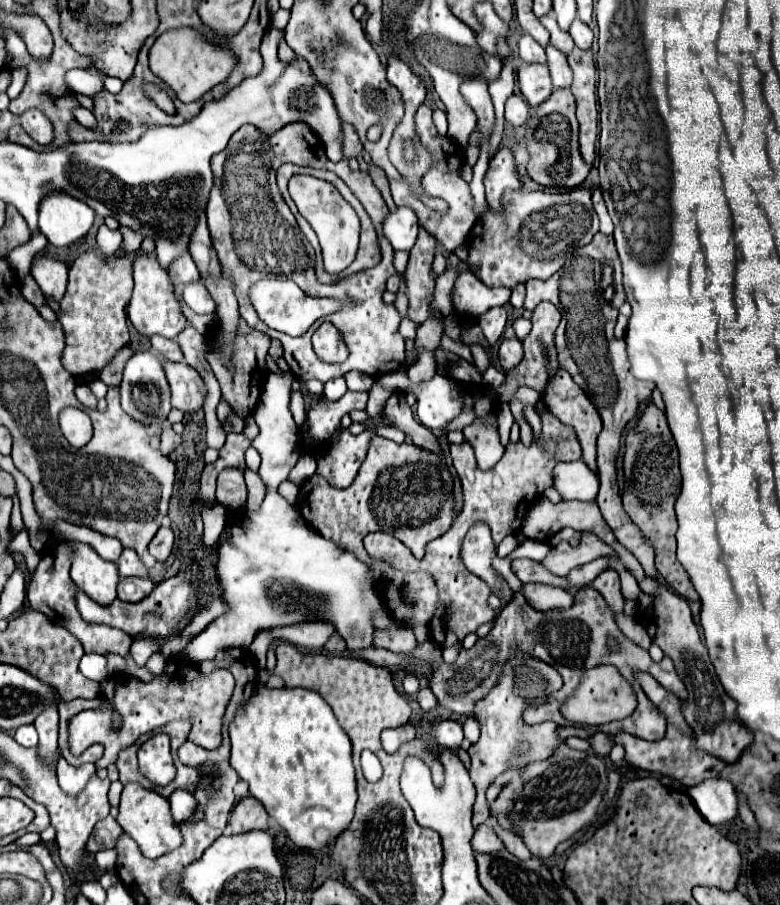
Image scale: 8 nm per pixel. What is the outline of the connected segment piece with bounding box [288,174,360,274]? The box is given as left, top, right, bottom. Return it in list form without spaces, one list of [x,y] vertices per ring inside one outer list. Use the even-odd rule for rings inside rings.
[[[292,176],[288,182],[288,190],[292,200],[298,206],[298,212],[310,222],[314,228],[320,246],[322,246],[322,256],[324,256],[324,268],[326,272],[342,272],[356,256],[358,248],[358,234],[360,234],[360,220],[356,212],[350,208],[350,204],[340,196],[340,192],[324,180],[318,180],[314,176]]]

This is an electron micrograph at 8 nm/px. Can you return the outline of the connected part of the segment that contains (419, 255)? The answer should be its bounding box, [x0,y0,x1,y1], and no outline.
[404,228,436,324]

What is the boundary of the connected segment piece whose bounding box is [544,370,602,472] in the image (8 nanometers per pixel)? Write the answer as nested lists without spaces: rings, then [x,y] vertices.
[[[558,370],[556,376],[550,380],[550,384],[546,388],[544,404],[560,422],[574,428],[574,432],[582,444],[582,458],[588,464],[588,468],[592,468],[592,472],[596,472],[596,438],[602,430],[602,420],[600,420],[600,414],[596,412],[596,408],[592,406],[592,402],[588,400],[588,396],[582,392],[582,388],[572,380],[572,376],[566,370]]]

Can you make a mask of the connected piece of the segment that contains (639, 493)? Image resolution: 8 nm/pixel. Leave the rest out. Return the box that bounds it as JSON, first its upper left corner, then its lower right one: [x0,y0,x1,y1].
[624,402,698,600]

